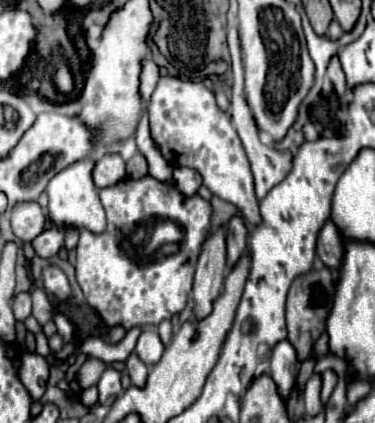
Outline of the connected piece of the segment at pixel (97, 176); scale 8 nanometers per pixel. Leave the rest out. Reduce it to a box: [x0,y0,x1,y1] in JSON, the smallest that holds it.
[93,153,125,187]

